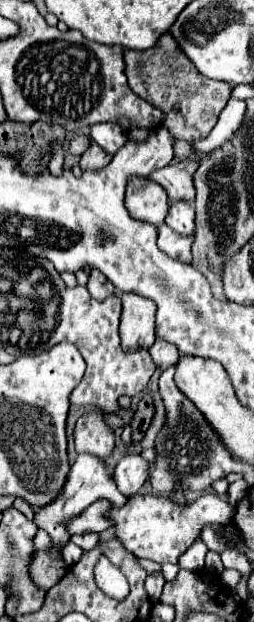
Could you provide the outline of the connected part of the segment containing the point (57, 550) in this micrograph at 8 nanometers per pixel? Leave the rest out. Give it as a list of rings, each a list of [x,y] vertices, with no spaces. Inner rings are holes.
[[[79,454],[75,464],[71,466],[65,486],[61,490],[61,494],[49,502],[47,506],[41,506],[39,510],[35,510],[35,524],[37,526],[47,526],[49,528],[49,536],[51,536],[51,546],[47,550],[47,556],[51,560],[61,560],[63,558],[63,548],[69,542],[69,534],[67,534],[67,522],[71,522],[71,518],[77,518],[89,504],[93,504],[99,498],[107,498],[111,500],[115,506],[125,506],[127,498],[117,490],[115,482],[109,478],[109,474],[105,472],[105,464],[103,460],[91,456],[91,454]]]

